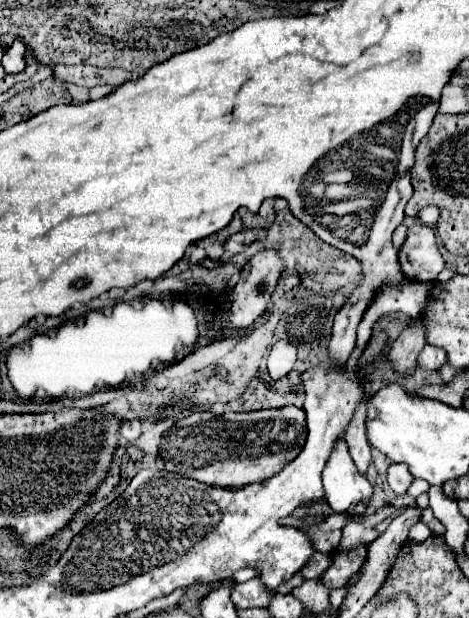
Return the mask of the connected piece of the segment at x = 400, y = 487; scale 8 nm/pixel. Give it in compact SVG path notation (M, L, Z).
M391 463L387 469L387 481L389 481L389 487L395 491L395 495L405 495L413 483L413 475L407 465Z

